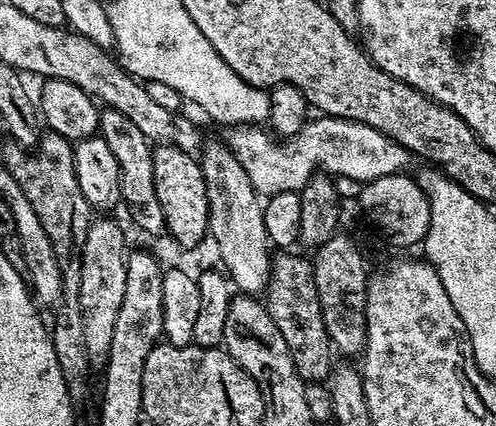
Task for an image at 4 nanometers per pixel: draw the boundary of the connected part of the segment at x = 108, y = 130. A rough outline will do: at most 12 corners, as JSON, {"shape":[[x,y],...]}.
{"shape":[[104,108],[98,136],[121,167],[122,204],[151,237],[167,233],[152,142]]}

